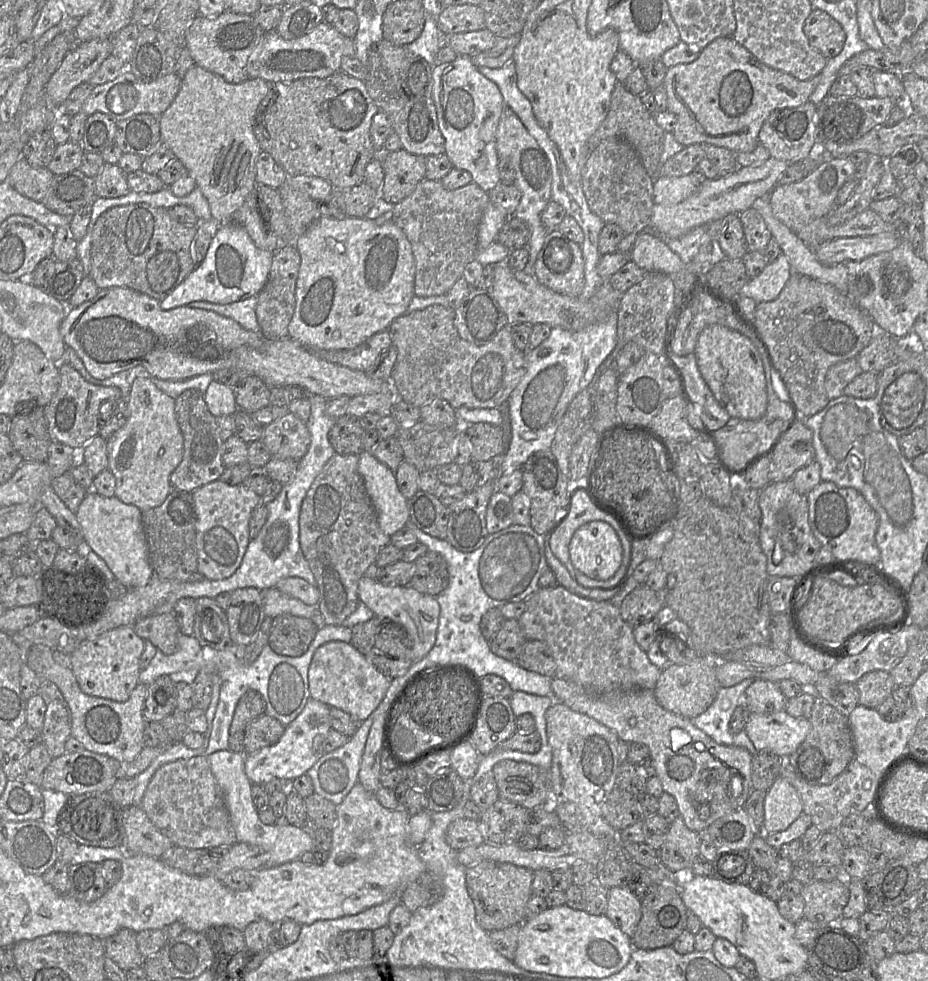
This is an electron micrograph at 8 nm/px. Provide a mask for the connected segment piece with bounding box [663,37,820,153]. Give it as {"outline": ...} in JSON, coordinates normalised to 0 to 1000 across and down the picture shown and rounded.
{"outline":[[[776,38],[763,45],[759,50],[754,52],[752,59],[741,65],[731,65],[719,70],[714,88],[719,95],[719,112],[725,115],[728,119],[727,131],[724,135],[727,143],[737,150],[749,147],[762,147],[776,151],[781,151],[790,156],[806,156],[810,155],[818,148],[818,135],[829,120],[829,118],[836,113],[845,111],[859,110],[866,107],[872,103],[872,100],[884,83],[884,75],[870,83],[863,83],[857,78],[842,73],[839,71],[832,70],[824,65],[818,63],[806,51],[795,45],[790,38]]]}

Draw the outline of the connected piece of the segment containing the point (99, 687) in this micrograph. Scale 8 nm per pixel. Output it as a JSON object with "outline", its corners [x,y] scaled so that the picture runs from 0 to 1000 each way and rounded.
{"outline":[[[129,638],[102,651],[86,653],[72,671],[72,677],[91,706],[135,716],[150,696],[151,672],[155,661],[156,652],[147,646],[143,638]]]}

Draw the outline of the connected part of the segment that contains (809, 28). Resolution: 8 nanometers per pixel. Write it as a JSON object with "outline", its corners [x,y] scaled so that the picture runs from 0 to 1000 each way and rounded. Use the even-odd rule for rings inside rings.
{"outline":[[[886,10],[874,11],[865,32],[872,46],[891,61],[903,57],[909,48],[911,33],[906,25]]]}

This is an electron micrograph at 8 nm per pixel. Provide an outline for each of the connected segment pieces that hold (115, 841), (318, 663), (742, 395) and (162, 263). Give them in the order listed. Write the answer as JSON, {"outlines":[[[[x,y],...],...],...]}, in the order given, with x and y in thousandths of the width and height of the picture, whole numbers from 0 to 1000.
{"outlines":[[[[117,806],[73,810],[61,833],[61,847],[85,860],[112,864],[133,863],[134,826],[135,824],[127,821]]],[[[356,653],[341,662],[332,684],[335,712],[362,721],[391,736],[415,710],[421,692],[408,685],[384,661],[370,653]]],[[[765,331],[752,343],[748,361],[760,390],[787,425],[816,428],[823,423],[827,416],[823,376],[806,344],[777,331]]],[[[149,207],[120,212],[107,220],[99,236],[96,281],[107,295],[140,294],[173,307],[210,273],[208,246],[212,233],[211,229],[197,229],[189,225],[183,220],[182,213],[176,211]]]]}

